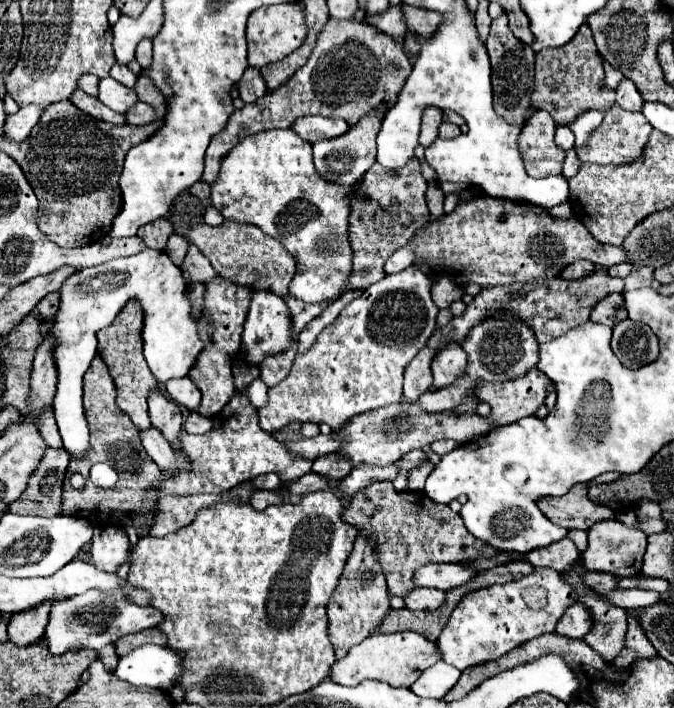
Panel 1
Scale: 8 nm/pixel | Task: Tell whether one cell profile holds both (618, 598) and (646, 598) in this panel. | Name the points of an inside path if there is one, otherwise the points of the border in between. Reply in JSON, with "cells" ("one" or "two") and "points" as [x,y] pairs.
{"cells":"one","points":[[632,598]]}

